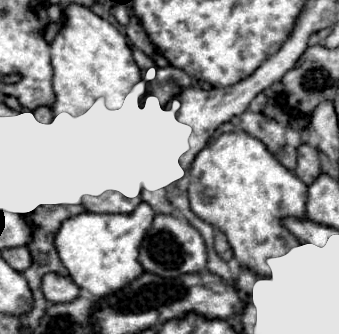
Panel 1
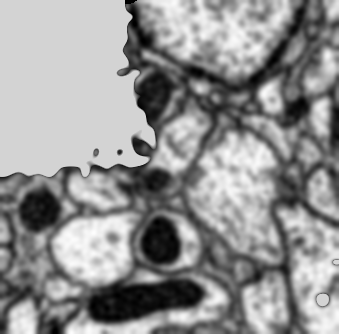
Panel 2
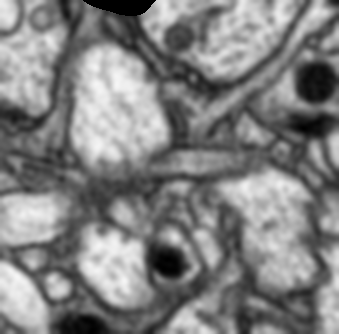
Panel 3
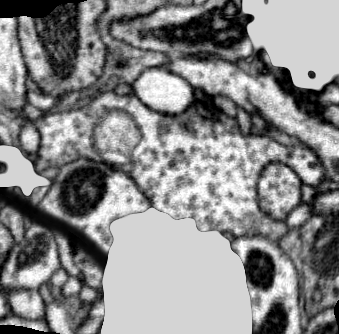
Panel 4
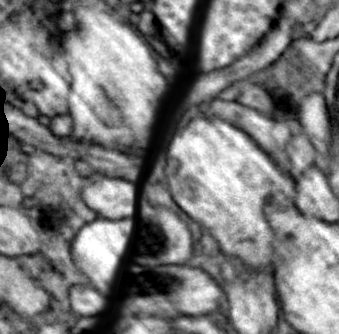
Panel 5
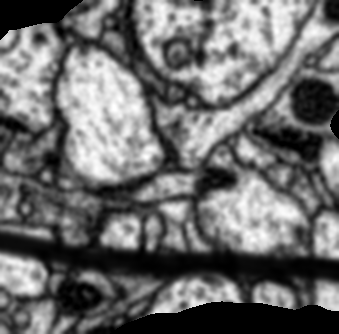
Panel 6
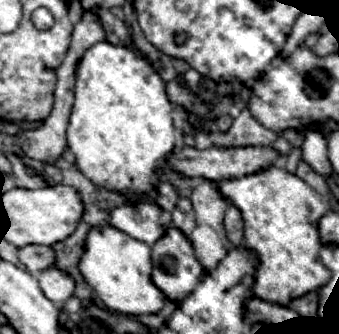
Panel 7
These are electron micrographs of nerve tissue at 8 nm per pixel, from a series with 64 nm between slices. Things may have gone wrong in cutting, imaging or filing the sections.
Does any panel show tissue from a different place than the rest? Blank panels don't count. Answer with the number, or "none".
4

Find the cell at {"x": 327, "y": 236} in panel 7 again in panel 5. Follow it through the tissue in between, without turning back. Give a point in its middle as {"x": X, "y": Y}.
{"x": 313, "y": 197}

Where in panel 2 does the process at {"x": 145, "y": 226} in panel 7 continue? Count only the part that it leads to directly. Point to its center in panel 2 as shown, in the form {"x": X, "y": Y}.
{"x": 89, "y": 186}

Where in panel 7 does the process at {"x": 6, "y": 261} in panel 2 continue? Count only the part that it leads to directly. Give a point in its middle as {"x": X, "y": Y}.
{"x": 40, "y": 258}

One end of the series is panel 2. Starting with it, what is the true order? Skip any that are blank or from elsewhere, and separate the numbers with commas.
2, 5, 1, 6, 3, 7

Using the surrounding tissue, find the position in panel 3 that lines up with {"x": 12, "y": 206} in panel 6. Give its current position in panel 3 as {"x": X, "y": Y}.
{"x": 15, "y": 179}

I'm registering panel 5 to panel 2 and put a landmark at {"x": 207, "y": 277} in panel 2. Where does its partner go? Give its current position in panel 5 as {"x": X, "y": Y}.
{"x": 192, "y": 271}

